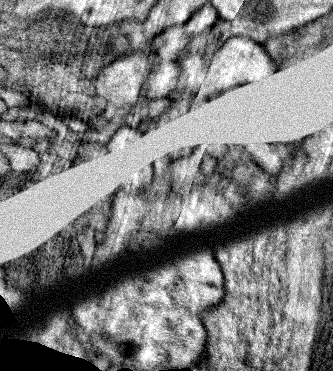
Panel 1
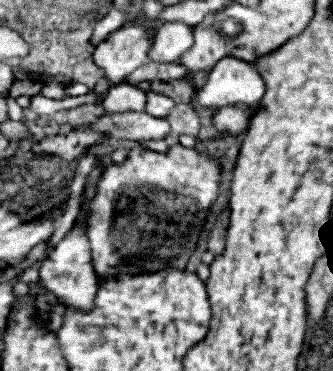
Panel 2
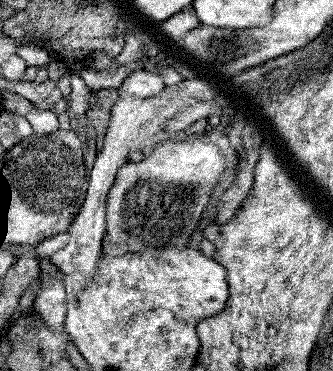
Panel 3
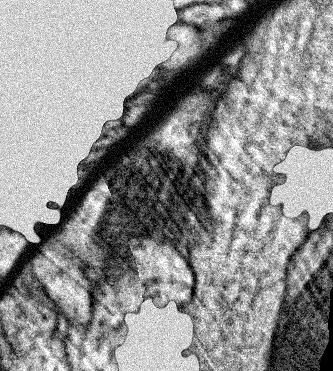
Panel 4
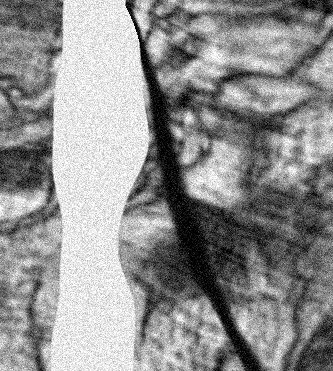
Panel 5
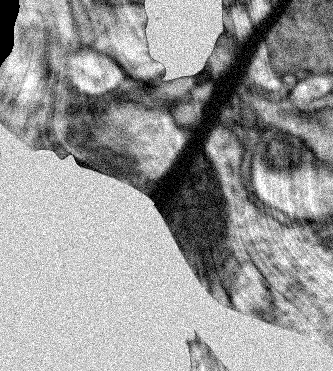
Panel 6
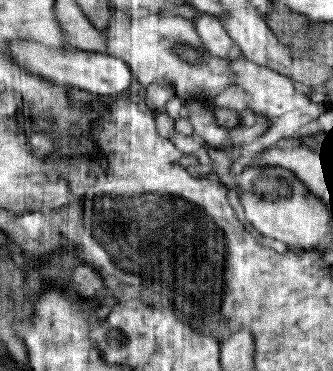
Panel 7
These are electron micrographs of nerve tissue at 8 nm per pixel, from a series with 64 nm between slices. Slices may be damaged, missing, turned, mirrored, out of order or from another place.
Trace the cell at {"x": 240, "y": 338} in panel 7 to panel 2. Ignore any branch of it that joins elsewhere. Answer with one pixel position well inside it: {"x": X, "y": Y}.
{"x": 68, "y": 273}

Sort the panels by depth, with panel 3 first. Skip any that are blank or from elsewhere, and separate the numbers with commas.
3, 1, 2, 4, 5, 6, 7

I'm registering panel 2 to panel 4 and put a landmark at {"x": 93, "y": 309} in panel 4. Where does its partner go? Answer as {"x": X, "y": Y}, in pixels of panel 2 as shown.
{"x": 98, "y": 310}

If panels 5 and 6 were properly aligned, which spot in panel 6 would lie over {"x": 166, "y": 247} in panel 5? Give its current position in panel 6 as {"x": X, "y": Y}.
{"x": 222, "y": 217}

